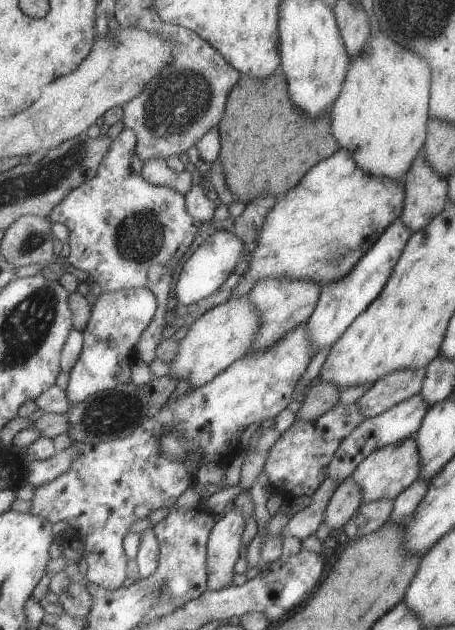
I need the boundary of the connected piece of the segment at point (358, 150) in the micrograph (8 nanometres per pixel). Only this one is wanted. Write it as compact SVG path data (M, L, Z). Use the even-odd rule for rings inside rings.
M383 31L370 32L370 36L367 38L366 44L363 49L353 57L350 57L349 63L347 64L345 75L343 81L340 85L339 93L337 97L333 100L332 107L330 110L330 128L333 137L338 141L341 148L345 148L354 159L354 162L363 171L368 174L377 177L387 177L387 179L392 179L395 181L403 180L403 175L407 171L407 168L411 165L415 156L420 153L425 138L426 138L426 123L428 120L428 99L430 94L430 71L427 61L423 57L419 57L417 53L409 51L406 47L401 44L395 43L389 37L389 34L383 33Z

